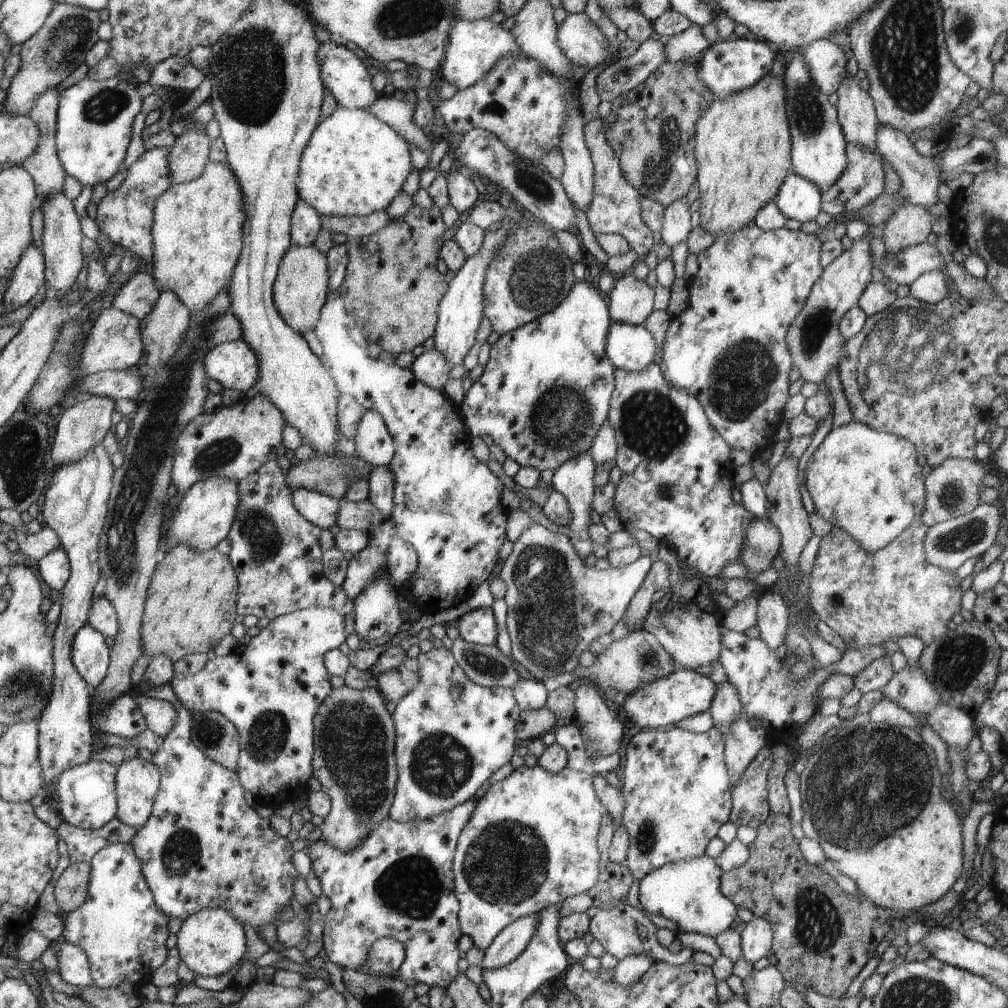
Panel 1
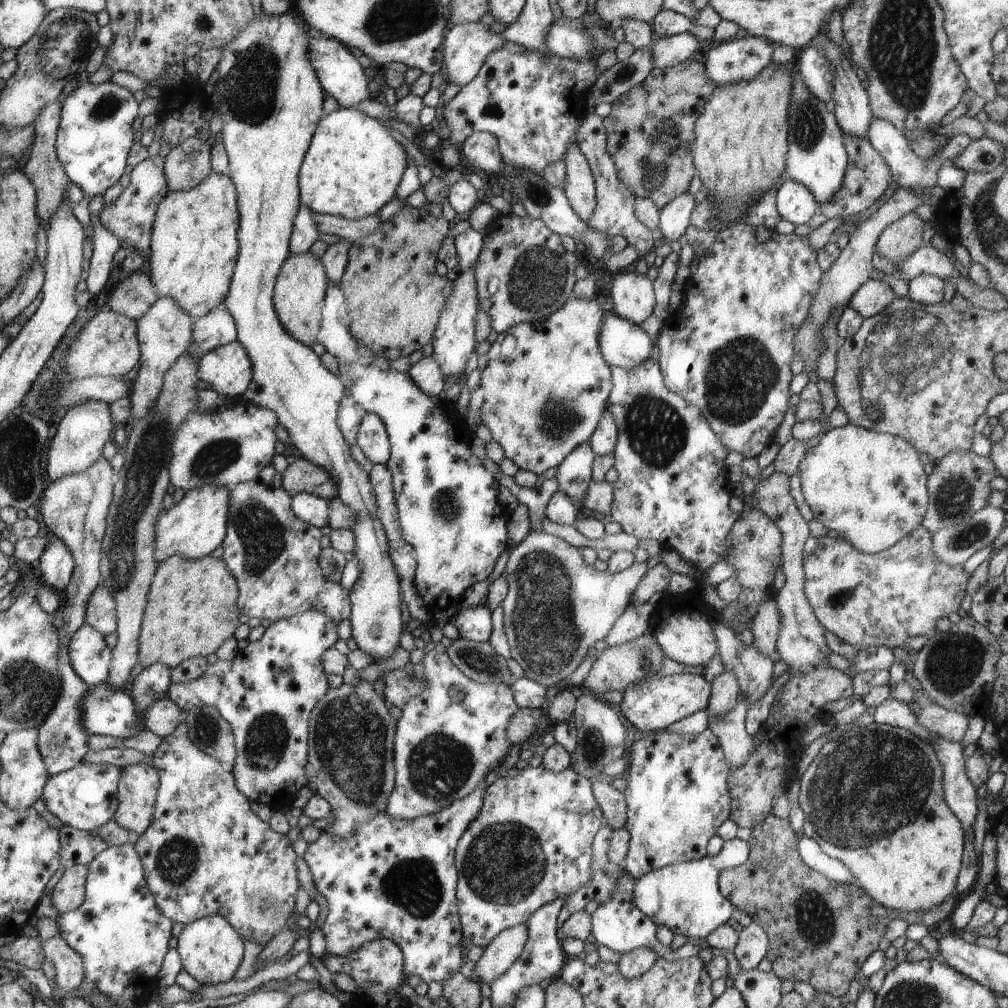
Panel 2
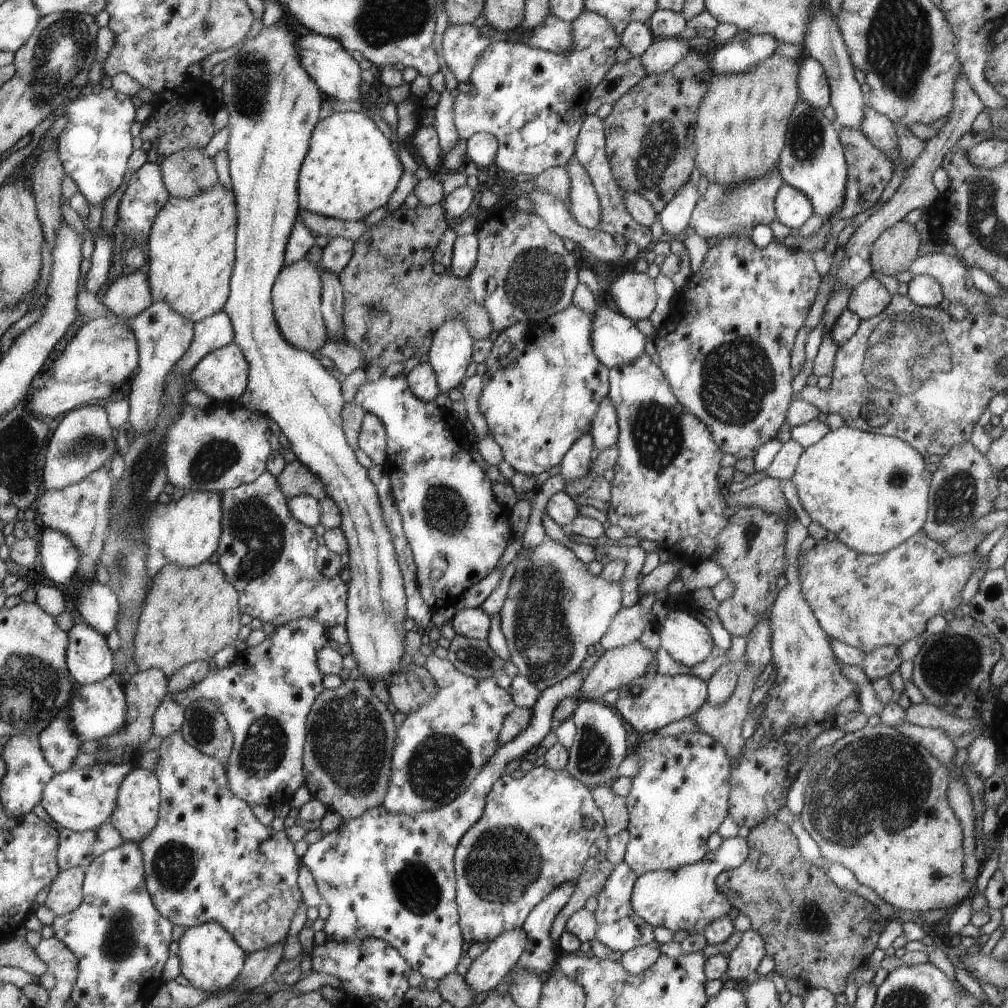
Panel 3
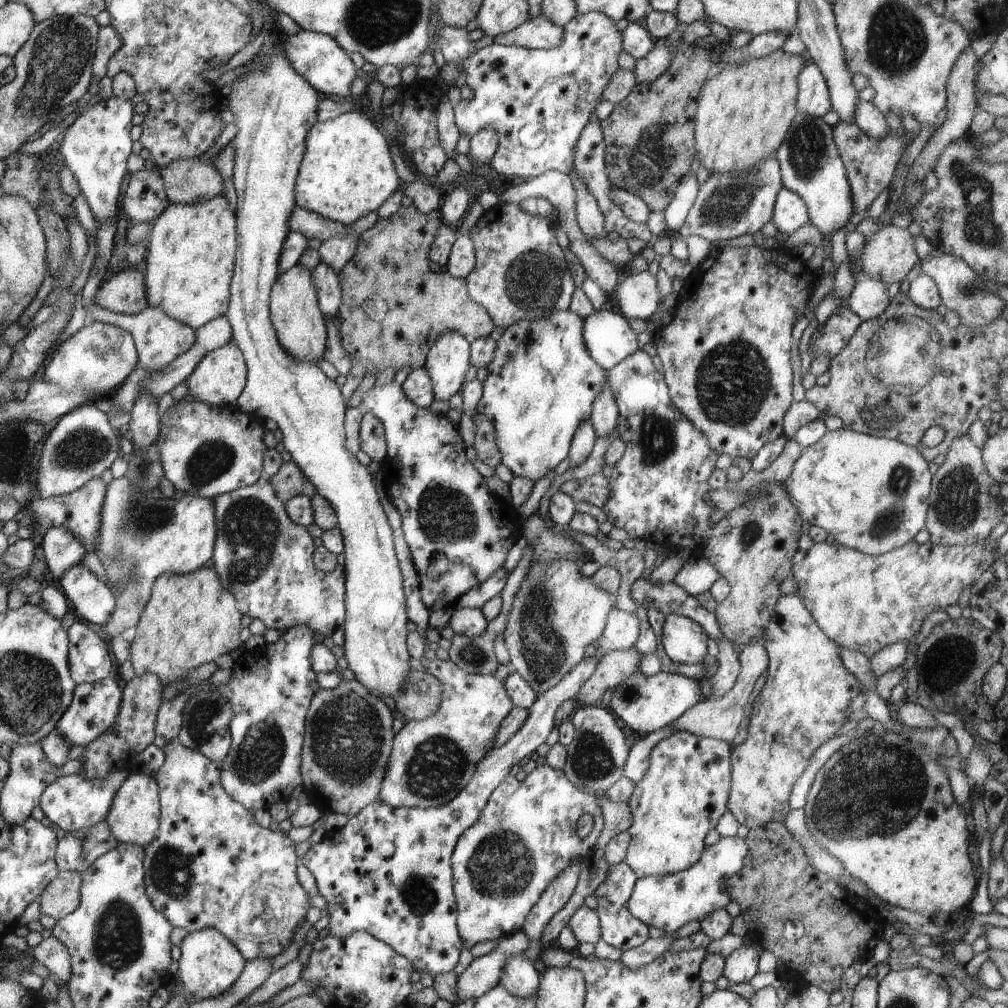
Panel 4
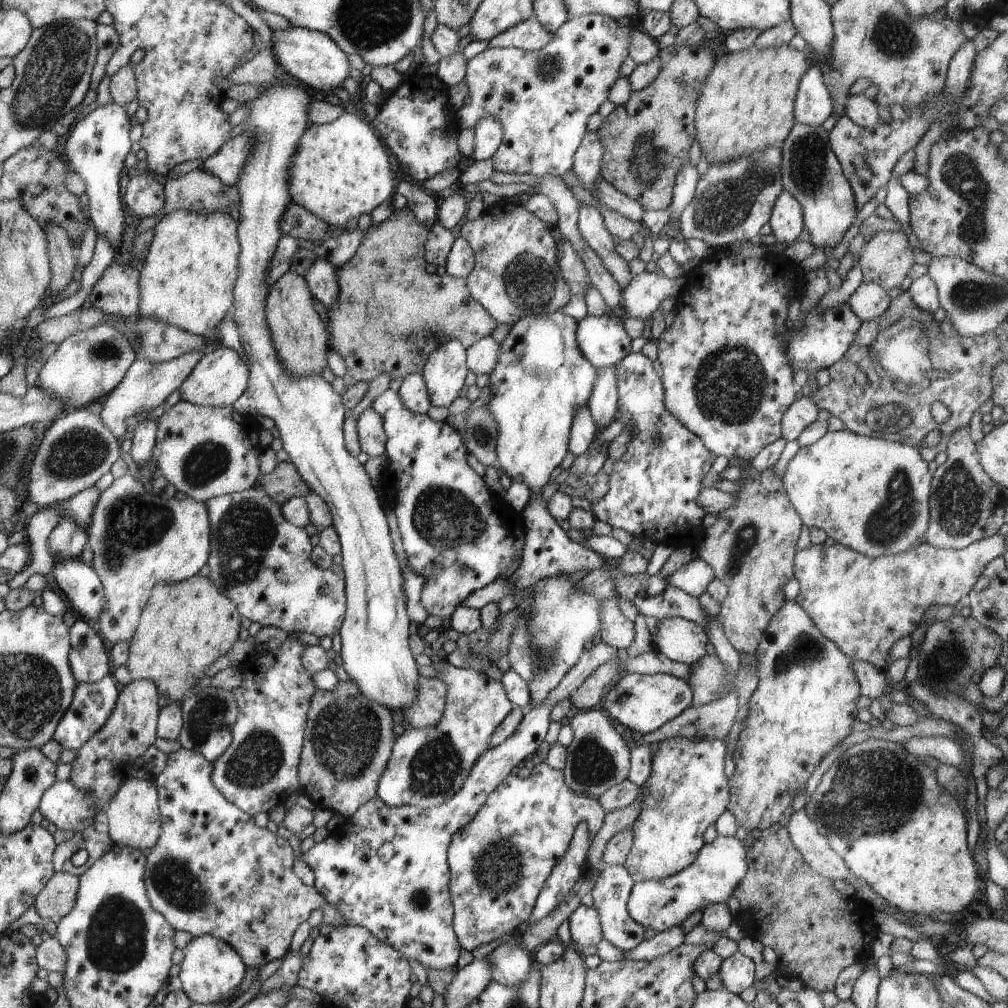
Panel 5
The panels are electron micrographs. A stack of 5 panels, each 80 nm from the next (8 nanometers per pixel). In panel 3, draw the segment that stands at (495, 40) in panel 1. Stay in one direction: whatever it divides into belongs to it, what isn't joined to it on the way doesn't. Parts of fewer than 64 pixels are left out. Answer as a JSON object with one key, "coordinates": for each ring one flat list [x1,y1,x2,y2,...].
{"coordinates":[[448,25,443,34,443,54,448,68,462,87,468,85,477,56,491,43,473,25]]}

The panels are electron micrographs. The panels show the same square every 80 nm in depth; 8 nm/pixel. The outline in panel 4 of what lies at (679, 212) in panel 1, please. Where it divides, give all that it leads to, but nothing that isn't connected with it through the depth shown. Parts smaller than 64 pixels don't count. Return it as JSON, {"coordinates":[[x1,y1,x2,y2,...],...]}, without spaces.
{"coordinates":[[686,173,678,183,670,204,663,210,669,234,675,236,676,231,684,224,699,191,698,180,693,173]]}

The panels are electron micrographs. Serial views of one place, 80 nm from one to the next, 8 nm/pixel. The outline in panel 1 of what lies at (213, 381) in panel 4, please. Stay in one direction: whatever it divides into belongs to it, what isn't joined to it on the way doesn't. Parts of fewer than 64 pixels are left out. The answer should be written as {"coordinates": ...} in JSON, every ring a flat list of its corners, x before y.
{"coordinates":[[243,338,210,348,203,365,209,378,224,390,230,388,245,393,259,379,259,359]]}

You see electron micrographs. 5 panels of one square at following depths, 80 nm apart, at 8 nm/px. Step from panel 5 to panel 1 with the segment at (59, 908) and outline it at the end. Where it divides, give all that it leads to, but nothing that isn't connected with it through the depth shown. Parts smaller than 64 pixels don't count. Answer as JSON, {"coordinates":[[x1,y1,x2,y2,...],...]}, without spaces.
{"coordinates":[[70,863,54,885,55,902,66,913,87,902,91,863]]}

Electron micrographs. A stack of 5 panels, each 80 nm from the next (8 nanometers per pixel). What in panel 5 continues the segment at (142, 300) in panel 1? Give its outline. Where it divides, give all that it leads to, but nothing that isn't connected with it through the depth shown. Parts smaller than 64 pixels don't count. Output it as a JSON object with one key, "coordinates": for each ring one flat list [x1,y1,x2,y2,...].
{"coordinates":[[112,263,90,291,91,306,112,316,129,317,138,314,142,294,140,277,137,269]]}

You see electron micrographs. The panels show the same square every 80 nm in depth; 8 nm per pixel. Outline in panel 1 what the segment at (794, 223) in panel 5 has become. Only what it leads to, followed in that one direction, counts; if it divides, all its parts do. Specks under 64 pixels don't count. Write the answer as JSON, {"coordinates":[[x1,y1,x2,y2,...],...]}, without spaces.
{"coordinates":[[790,172,773,201,787,219,808,222,815,220,821,211,821,194,813,182]]}

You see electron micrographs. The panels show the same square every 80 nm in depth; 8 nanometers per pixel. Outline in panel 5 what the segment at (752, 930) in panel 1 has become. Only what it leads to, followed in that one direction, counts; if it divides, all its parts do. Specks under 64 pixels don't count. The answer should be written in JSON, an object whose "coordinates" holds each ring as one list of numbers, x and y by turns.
{"coordinates":[[736,951,732,956,723,959,717,975,724,989,739,995,746,988,753,986,758,979,754,975,755,970,752,959]]}

